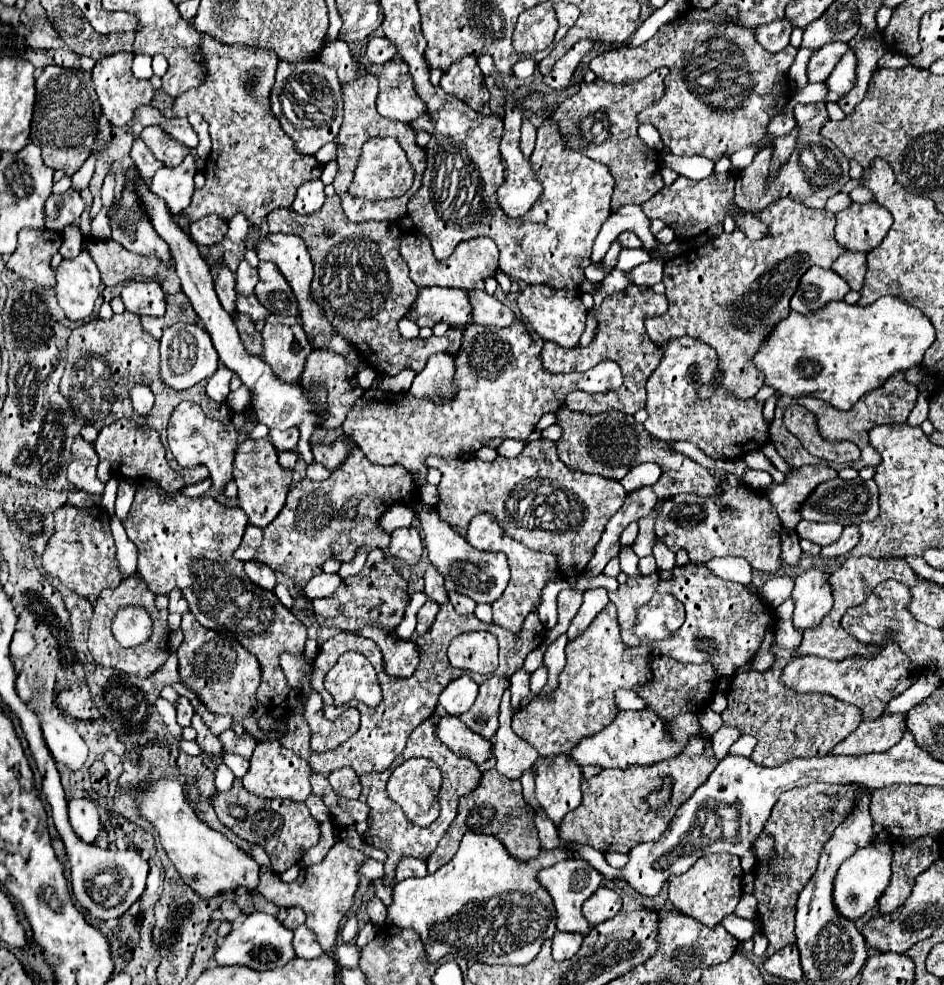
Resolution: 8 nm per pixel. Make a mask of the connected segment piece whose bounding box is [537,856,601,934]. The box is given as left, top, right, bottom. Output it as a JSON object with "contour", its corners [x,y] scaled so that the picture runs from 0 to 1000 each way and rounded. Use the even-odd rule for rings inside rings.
{"contour":[[[609,869],[609,871],[596,873],[584,881],[573,881],[569,887],[569,893],[586,912],[586,918],[590,924],[590,944],[620,948],[624,944],[624,938],[615,928],[615,918],[637,899],[637,887],[630,881],[626,881],[618,871]]]}

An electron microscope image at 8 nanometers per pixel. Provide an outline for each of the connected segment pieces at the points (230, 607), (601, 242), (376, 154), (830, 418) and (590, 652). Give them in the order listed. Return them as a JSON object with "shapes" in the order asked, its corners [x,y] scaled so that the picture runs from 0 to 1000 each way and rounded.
{"shapes":[[[[145,497],[130,534],[137,548],[145,554],[147,583],[158,599],[162,603],[179,603],[190,597],[213,636],[251,648],[260,660],[272,666],[279,680],[272,711],[281,717],[298,715],[306,705],[306,696],[296,666],[300,662],[319,666],[325,638],[296,611],[291,601],[268,593],[257,581],[257,571],[247,566],[262,536],[260,520],[236,514],[221,504],[198,506],[183,502],[179,508],[173,508],[162,497]]],[[[668,207],[668,209],[660,209],[654,215],[649,215],[641,223],[641,227],[637,229],[637,236],[632,238],[630,248],[628,248],[628,258],[626,258],[628,266],[635,266],[641,260],[645,250],[651,246],[651,242],[660,234],[673,236],[679,242],[681,252],[692,261],[692,254],[696,252],[696,245],[694,240],[690,238],[690,234],[688,234],[688,223],[683,221],[679,209]]],[[[393,140],[389,142],[389,146],[385,146],[382,162],[378,166],[370,197],[376,201],[385,201],[389,205],[399,205],[429,197],[435,191],[435,187],[438,187],[438,171],[431,164],[427,150],[423,150],[423,144],[414,140]]],[[[954,377],[944,382],[933,394],[923,396],[918,402],[914,402],[901,416],[893,418],[882,414],[878,408],[872,408],[868,404],[851,402],[847,404],[836,404],[836,410],[849,410],[859,414],[863,422],[868,424],[868,439],[876,447],[901,447],[912,455],[912,467],[906,469],[906,477],[918,475],[918,473],[929,473],[931,471],[931,461],[923,455],[921,451],[921,437],[929,430],[944,430],[944,428],[959,428],[961,420],[967,416],[971,408],[971,393],[962,389],[959,385],[959,378]]],[[[643,613],[632,627],[624,634],[624,638],[613,644],[607,652],[601,654],[601,676],[592,686],[592,698],[586,703],[586,707],[582,709],[567,709],[563,711],[554,721],[546,723],[543,727],[543,743],[554,749],[556,753],[560,753],[569,763],[571,770],[579,770],[579,768],[590,768],[590,765],[603,765],[603,761],[620,747],[628,747],[632,743],[637,743],[643,735],[647,735],[647,731],[651,731],[654,727],[654,719],[651,719],[651,701],[654,698],[664,698],[671,701],[677,694],[685,692],[690,688],[690,680],[688,680],[688,666],[690,666],[690,658],[688,656],[662,656],[658,650],[658,642],[656,642],[656,634],[654,634],[654,621],[651,621],[651,613]]]]}

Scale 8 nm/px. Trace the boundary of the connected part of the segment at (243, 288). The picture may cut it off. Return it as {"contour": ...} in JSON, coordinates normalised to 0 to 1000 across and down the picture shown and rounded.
{"contour":[[[257,264],[257,266],[253,268],[249,280],[251,280],[251,292],[249,292],[251,298],[253,298],[253,301],[266,301],[270,288],[272,288],[272,284],[274,284],[272,272],[266,272],[266,270]]]}

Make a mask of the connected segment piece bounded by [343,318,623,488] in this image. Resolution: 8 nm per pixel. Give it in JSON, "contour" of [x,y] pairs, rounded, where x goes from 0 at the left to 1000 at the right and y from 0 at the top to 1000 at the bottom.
{"contour":[[[550,323],[537,333],[499,327],[490,335],[490,349],[482,359],[482,404],[461,410],[457,404],[440,404],[435,398],[418,400],[391,394],[372,412],[363,437],[376,441],[378,453],[393,469],[425,471],[446,495],[452,489],[454,463],[478,467],[512,453],[526,455],[535,445],[558,447],[573,422],[590,416],[603,398],[645,398],[660,389],[651,365],[639,365],[622,378],[584,380],[573,372],[571,359],[573,343],[565,341]]]}

